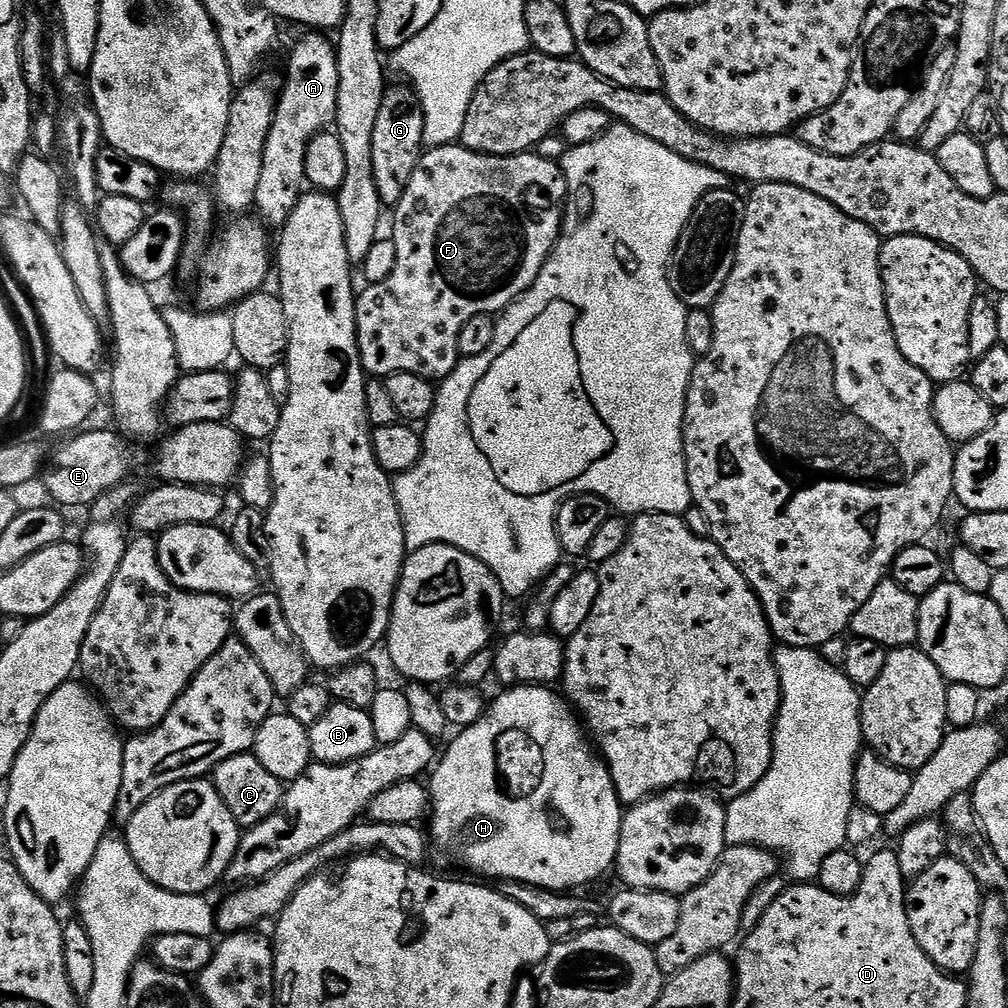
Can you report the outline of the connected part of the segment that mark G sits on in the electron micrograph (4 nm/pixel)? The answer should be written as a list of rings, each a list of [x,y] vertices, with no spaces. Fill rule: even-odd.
[[[399,83],[385,87],[374,125],[374,182],[378,182],[378,194],[385,206],[395,206],[402,198],[424,148],[422,102],[411,83]]]

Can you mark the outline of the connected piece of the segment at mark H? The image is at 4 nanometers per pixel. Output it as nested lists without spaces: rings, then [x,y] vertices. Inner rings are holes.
[[[517,684],[503,689],[504,693],[496,701],[489,703],[484,709],[484,716],[478,718],[469,728],[459,729],[455,733],[452,745],[443,749],[438,763],[431,769],[430,783],[430,840],[440,848],[449,848],[452,852],[460,852],[460,860],[472,872],[480,876],[493,876],[496,882],[501,880],[517,880],[523,884],[533,884],[539,888],[548,888],[551,892],[567,893],[569,890],[580,890],[583,884],[592,884],[599,876],[613,871],[620,841],[620,823],[624,820],[624,812],[620,796],[612,781],[608,765],[598,758],[590,743],[589,737],[582,731],[581,721],[577,713],[570,707],[567,699],[559,691],[538,684]]]

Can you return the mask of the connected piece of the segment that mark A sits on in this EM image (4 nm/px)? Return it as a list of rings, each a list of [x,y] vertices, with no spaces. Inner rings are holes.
[[[312,30],[304,36],[292,48],[292,53],[288,56],[288,73],[284,76],[284,88],[279,89],[276,102],[276,113],[274,122],[270,126],[270,134],[266,138],[266,154],[262,158],[262,178],[258,181],[256,191],[255,211],[259,219],[265,225],[279,230],[290,218],[294,206],[299,202],[300,197],[306,191],[306,154],[308,144],[318,133],[325,131],[336,119],[336,107],[338,106],[338,58],[336,57],[336,46],[331,39],[327,40],[327,35],[319,31]]]

